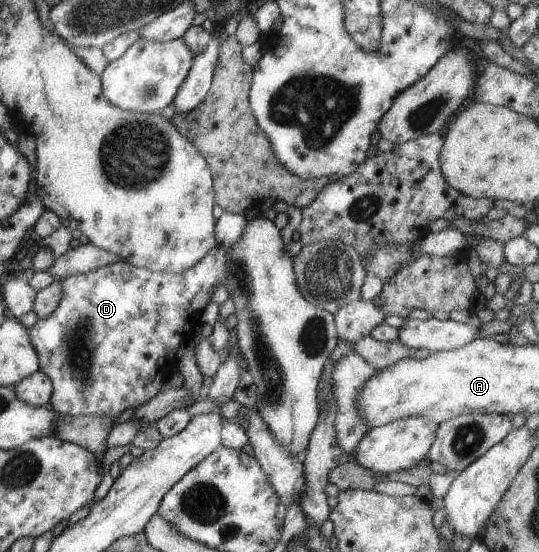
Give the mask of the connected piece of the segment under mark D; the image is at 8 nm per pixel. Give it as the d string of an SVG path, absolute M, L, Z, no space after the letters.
M221 245L215 246L207 255L204 255L193 267L178 274L165 272L152 272L145 268L138 268L127 263L125 260L100 267L95 271L88 271L84 274L67 276L60 282L62 290L61 302L57 309L45 317L38 319L35 325L29 329L29 338L37 356L39 357L39 370L43 371L52 382L52 393L49 399L51 407L60 415L77 416L89 415L96 417L118 417L127 409L137 410L141 405L148 403L153 397L156 397L163 389L170 372L177 370L177 349L191 340L191 335L196 328L202 328L201 314L204 308L211 303L211 293L219 284L223 284L227 273L228 255L225 248Z

